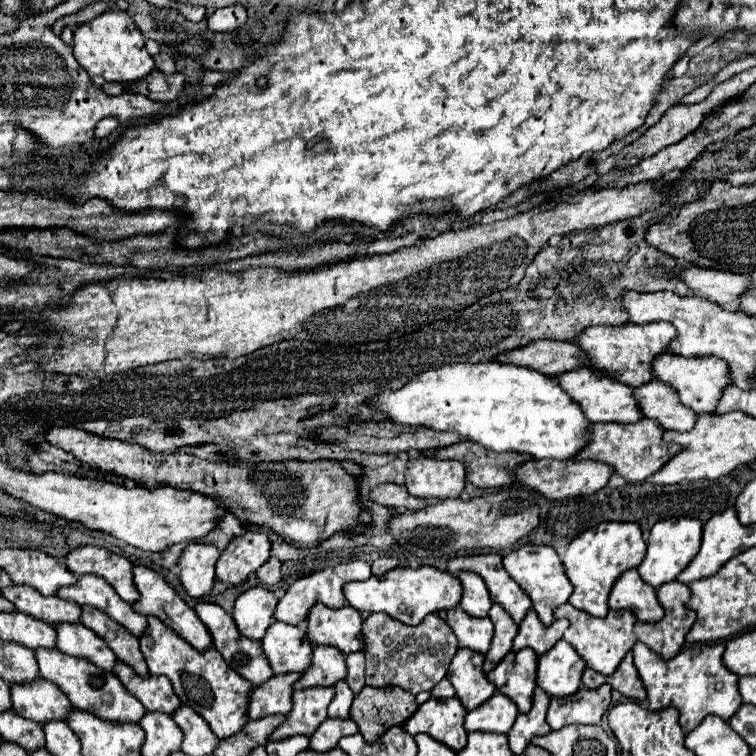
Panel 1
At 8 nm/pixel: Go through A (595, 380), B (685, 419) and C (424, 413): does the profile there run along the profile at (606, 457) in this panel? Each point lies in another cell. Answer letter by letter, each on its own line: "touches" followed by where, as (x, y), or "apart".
A: touches (618, 422)
B: touches (656, 422)
C: touches (587, 443)

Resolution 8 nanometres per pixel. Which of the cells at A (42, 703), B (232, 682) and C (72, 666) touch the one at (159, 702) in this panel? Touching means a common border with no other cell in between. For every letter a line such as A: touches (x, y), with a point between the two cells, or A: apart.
A: apart
B: touches (171, 686)
C: touches (129, 692)

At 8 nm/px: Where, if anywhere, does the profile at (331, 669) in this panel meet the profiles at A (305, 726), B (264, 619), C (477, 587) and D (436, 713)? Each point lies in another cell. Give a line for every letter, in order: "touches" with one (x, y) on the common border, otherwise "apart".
A: touches (313, 686)
B: apart
C: apart
D: apart

